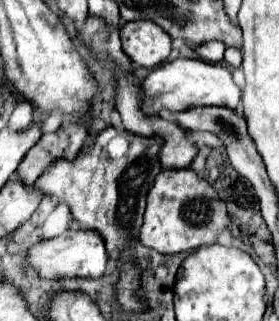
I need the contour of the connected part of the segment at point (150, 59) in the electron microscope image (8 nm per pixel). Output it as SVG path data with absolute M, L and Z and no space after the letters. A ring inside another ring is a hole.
M151 20L127 22L121 28L123 52L143 68L155 68L167 60L171 52L171 36Z

